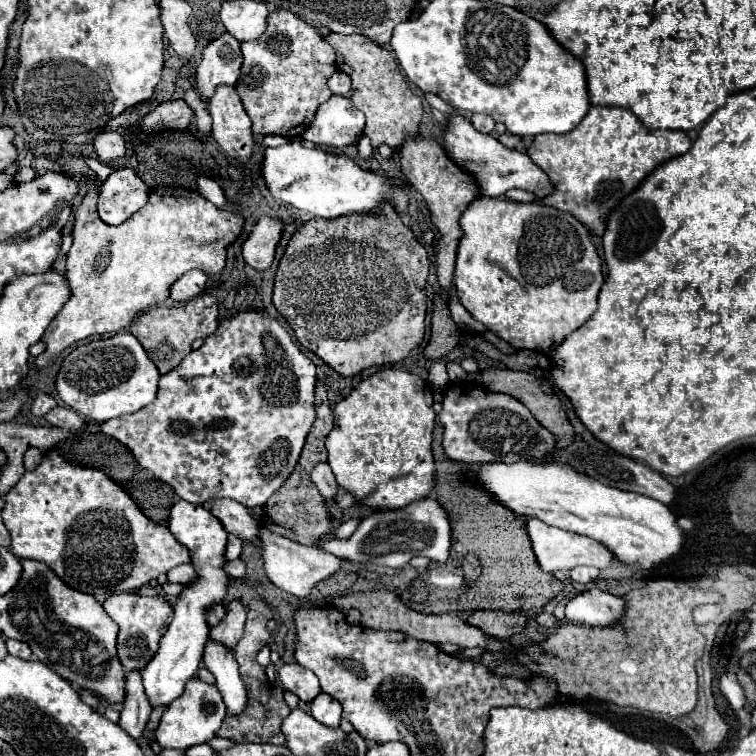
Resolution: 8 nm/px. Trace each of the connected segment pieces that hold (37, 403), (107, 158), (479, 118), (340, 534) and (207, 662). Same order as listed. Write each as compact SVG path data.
M38 394L30 406L30 414L34 416L44 416L48 410L52 410L56 406L56 400L48 394Z
M108 130L108 132L100 132L94 138L94 150L98 160L112 164L118 158L126 156L126 144L124 144L124 136L118 130Z
M472 114L472 124L474 124L474 128L476 130L480 130L480 132L486 132L486 134L492 134L494 132L494 120L490 118L490 116L486 116L486 114Z
M350 518L348 522L344 522L342 526L338 526L334 532L332 532L332 538L350 538L356 530L356 526L360 524L360 518Z
M208 640L204 650L204 666L214 674L216 688L222 694L228 714L240 716L246 710L248 698L246 698L244 680L240 678L238 672L238 662L232 656L232 652L226 646Z

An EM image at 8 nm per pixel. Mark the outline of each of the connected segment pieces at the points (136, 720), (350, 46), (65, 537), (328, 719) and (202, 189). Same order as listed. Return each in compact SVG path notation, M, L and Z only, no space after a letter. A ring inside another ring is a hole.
M138 670L126 674L126 704L124 704L124 710L120 712L120 728L124 732L128 732L134 740L140 740L144 730L146 730L146 724L148 724L148 718L150 718L150 712L152 712L152 706L142 690L142 676Z
M326 34L326 42L336 50L336 66L352 78L352 98L350 102L364 112L366 128L364 134L370 138L372 148L380 144L388 144L392 150L398 150L410 136L414 136L420 128L422 120L422 98L414 94L408 80L402 76L400 66L396 64L394 54L378 46L366 36L358 34ZM352 66L352 68L350 68Z
M48 450L42 458L42 462L32 470L32 472L24 472L24 476L20 478L18 484L14 484L6 494L4 494L4 500L6 500L6 506L2 510L2 518L4 518L4 524L6 528L10 530L10 536L12 536L12 552L18 556L18 558L34 558L34 560L42 560L46 562L70 588L74 590L80 590L80 592L88 592L88 594L94 594L94 596L110 596L110 594L118 594L118 592L134 592L138 590L140 586L148 584L150 580L158 578L160 574L166 574L168 570L172 570L174 566L178 564L188 564L190 562L190 552L186 550L186 546L182 546L174 534L170 534L170 530L162 524L156 524L152 522L150 518L146 518L140 508L136 506L136 502L110 478L106 476L102 470L98 468L88 468L88 466L76 466L72 462L68 462L68 458L64 456L62 450Z
M320 692L312 700L312 716L330 728L338 728L340 718L342 718L342 706L338 700L328 696L326 692Z
M198 174L198 176L196 176L196 184L198 184L198 192L200 192L206 200L210 200L212 204L216 204L216 206L224 206L224 204L226 204L226 198L224 198L224 194L222 194L222 188L218 186L218 182L216 182L214 178L204 176L204 174Z

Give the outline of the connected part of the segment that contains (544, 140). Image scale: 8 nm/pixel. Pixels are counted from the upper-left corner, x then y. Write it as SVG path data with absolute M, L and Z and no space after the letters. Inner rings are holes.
M590 106L584 120L566 134L540 134L534 138L532 146L526 150L526 154L532 158L532 162L546 172L548 180L552 182L552 192L542 198L540 202L546 206L554 206L558 210L574 214L594 236L602 236L606 230L608 216L620 206L622 198L632 194L642 180L656 170L662 162L686 154L690 150L692 142L682 130L652 130L644 128L642 122L630 112L622 108L602 108L602 106Z

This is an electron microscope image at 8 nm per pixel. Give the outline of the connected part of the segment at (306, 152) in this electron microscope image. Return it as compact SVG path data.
M290 140L284 146L278 148L266 148L264 152L264 160L262 160L262 168L260 168L260 176L264 178L270 194L276 200L282 200L302 212L308 212L316 218L338 218L338 216L348 216L348 214L374 214L378 212L380 202L394 202L396 210L406 210L406 194L402 190L394 190L392 184L386 178L378 178L376 172L370 170L362 170L352 158L348 156L336 156L336 154L328 154L320 148L304 148L298 140Z

